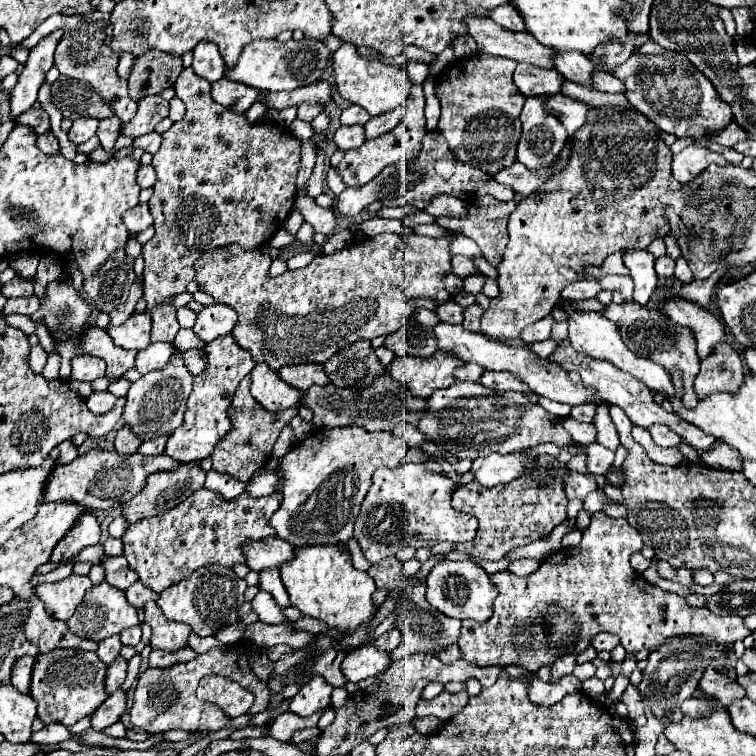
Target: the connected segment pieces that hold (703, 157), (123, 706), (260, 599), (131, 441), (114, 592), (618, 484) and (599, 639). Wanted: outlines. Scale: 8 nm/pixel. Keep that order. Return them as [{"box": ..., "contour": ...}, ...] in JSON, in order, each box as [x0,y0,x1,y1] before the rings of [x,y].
[{"box":[672,145,730,183],"contour":[[[690,145],[686,149],[682,149],[678,155],[674,155],[672,161],[672,175],[680,181],[680,183],[690,183],[692,179],[696,179],[708,165],[730,165],[730,161],[726,161],[720,153],[714,153],[710,149],[702,149],[696,145]]]},{"box":[92,689,128,731],"contour":[[[118,689],[116,693],[108,695],[106,701],[94,711],[94,715],[92,715],[92,729],[100,731],[100,729],[120,721],[120,717],[126,713],[126,709],[128,709],[128,693]]]},{"box":[252,589,286,625],"contour":[[[260,589],[258,595],[252,599],[252,611],[260,617],[262,623],[274,625],[274,623],[284,623],[284,621],[286,621],[284,615],[280,613],[278,603],[276,603],[266,591],[262,591],[262,589]]]},{"box":[114,427,142,455],"contour":[[[122,427],[122,429],[118,431],[118,435],[116,435],[116,441],[114,441],[116,451],[122,453],[122,455],[136,453],[136,449],[138,449],[140,443],[142,443],[142,441],[130,431],[130,427]]]},{"box":[68,581,144,641],"contour":[[[102,581],[100,585],[94,585],[90,591],[86,591],[82,603],[76,607],[74,615],[68,619],[68,627],[74,635],[82,637],[82,639],[92,639],[92,641],[102,641],[106,637],[118,635],[122,633],[126,627],[138,625],[144,621],[144,611],[130,605],[126,601],[124,591],[118,591],[116,587],[110,587],[106,581]]]},{"box":[606,467,624,489],"contour":[[[610,467],[608,473],[606,473],[606,483],[610,483],[616,489],[622,489],[624,487],[624,471],[616,469],[616,467]]]},{"box":[592,633,620,651],"contour":[[[600,633],[600,635],[596,635],[592,639],[592,647],[596,651],[612,651],[618,643],[620,643],[620,639],[616,635],[612,635],[612,633]]]}]

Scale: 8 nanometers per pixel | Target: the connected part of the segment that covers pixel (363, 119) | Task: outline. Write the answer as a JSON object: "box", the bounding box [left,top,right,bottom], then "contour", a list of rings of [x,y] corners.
{"box":[340,105,372,125],"contour":[[[350,105],[348,109],[342,111],[342,117],[340,117],[342,125],[366,125],[370,119],[372,115],[360,105]]]}

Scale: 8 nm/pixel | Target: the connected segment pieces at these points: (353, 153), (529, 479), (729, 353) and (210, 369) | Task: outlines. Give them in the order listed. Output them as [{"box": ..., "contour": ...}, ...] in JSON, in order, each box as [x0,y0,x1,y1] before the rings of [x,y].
[{"box":[340,85,426,185],"contour":[[[412,85],[412,93],[410,99],[406,103],[406,115],[404,119],[388,133],[384,133],[382,137],[376,137],[372,141],[366,141],[362,147],[358,149],[350,149],[346,151],[344,159],[340,161],[340,177],[346,185],[364,185],[368,181],[372,181],[384,167],[402,161],[402,159],[414,159],[414,155],[418,155],[418,151],[422,151],[422,139],[426,135],[426,119],[424,119],[424,91],[422,85]]]},{"box":[452,465,570,563],"contour":[[[566,465],[556,467],[530,467],[526,475],[496,487],[482,487],[478,483],[462,485],[452,495],[452,505],[460,511],[472,513],[478,519],[478,531],[472,541],[456,543],[456,551],[470,555],[474,563],[478,561],[500,561],[508,551],[528,545],[566,519],[568,499],[564,493],[564,477],[570,473]]]},{"box":[694,345,744,399],"contour":[[[718,345],[714,353],[708,359],[704,359],[694,389],[700,399],[706,399],[706,395],[712,395],[716,391],[726,393],[738,391],[742,379],[744,379],[744,367],[738,351],[728,345]]]},{"box":[166,335,254,463],"contour":[[[224,335],[218,337],[214,341],[210,341],[204,347],[206,353],[206,369],[194,377],[194,387],[192,393],[188,397],[188,405],[184,411],[184,423],[168,437],[166,443],[166,455],[170,455],[176,461],[188,463],[188,461],[202,461],[206,457],[212,455],[212,449],[216,447],[218,441],[224,439],[224,435],[230,433],[230,417],[228,417],[228,409],[230,409],[230,399],[234,397],[234,391],[238,387],[238,383],[254,369],[254,361],[250,351],[238,347],[238,343],[234,341],[232,335]]]}]

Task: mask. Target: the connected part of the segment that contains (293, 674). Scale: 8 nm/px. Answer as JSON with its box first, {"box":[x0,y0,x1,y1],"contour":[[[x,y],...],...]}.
{"box":[266,633,346,697],"contour":[[[314,633],[308,647],[292,649],[290,653],[284,653],[274,665],[272,665],[272,677],[266,681],[270,689],[270,697],[282,695],[282,697],[294,697],[302,685],[306,685],[312,677],[320,675],[324,677],[332,687],[342,687],[346,683],[346,677],[342,675],[340,663],[344,659],[344,651],[338,649],[338,641],[326,633]]]}

